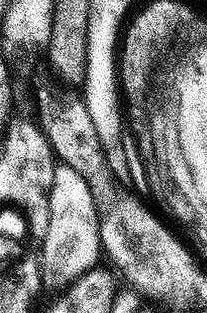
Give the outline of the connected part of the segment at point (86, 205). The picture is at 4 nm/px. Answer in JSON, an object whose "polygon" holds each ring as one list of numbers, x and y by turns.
{"polygon":[[56,164,53,171,53,187,49,195,49,231,41,238,43,251,40,268,42,284,46,287,70,285,98,266,103,253,99,238,99,208,90,183,73,169]]}

